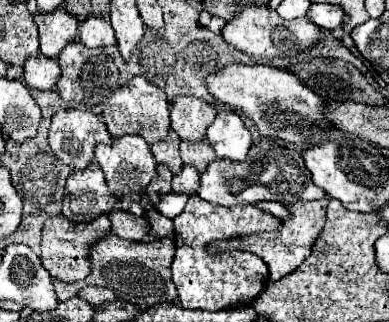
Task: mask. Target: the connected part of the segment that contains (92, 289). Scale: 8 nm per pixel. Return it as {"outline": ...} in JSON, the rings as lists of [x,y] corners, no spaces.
{"outline":[[[87,286],[87,288],[79,290],[77,296],[83,298],[85,302],[89,302],[91,306],[99,306],[99,304],[105,304],[105,302],[113,302],[113,300],[117,300],[115,294],[113,294],[109,288],[97,288],[97,286]]]}

